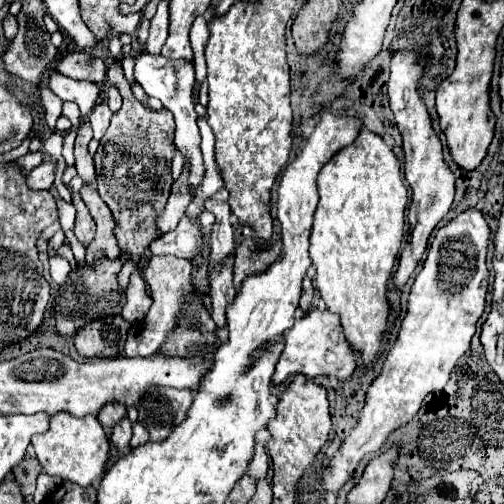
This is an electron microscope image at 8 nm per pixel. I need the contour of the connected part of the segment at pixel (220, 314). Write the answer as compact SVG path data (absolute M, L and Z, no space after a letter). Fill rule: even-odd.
M229 258L223 264L223 270L219 276L211 278L211 300L213 300L213 312L211 318L215 320L217 328L223 328L227 322L225 308L235 300L235 288L233 288L233 258Z

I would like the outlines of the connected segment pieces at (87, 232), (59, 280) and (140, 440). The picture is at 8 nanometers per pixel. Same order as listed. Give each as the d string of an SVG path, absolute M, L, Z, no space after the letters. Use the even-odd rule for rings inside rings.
M73 194L73 206L77 208L77 220L75 220L75 236L77 240L89 248L91 240L95 238L95 222L91 220L91 214L87 212L87 206L83 204L79 194Z
M56 254L54 256L50 256L49 264L50 274L53 281L59 285L64 285L65 282L67 282L67 278L69 278L69 273L71 271L69 262Z
M137 422L137 424L133 424L133 438L131 438L131 448L133 446L141 446L141 444L145 444L149 440L149 434L147 434L147 430Z

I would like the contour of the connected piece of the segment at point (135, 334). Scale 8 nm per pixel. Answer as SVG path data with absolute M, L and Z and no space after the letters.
M151 256L147 270L145 270L145 280L151 288L153 296L153 306L149 314L139 322L133 324L125 342L125 356L151 356L155 354L167 340L173 328L177 326L177 320L183 312L183 304L195 294L193 284L191 284L191 262L177 258L177 256Z

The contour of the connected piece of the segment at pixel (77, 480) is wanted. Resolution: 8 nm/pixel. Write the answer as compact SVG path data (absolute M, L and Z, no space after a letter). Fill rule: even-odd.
M65 412L51 416L51 426L45 434L31 438L31 444L37 452L37 460L49 476L59 476L65 482L79 486L91 486L101 480L105 474L105 464L109 460L109 440L95 416L73 418Z

